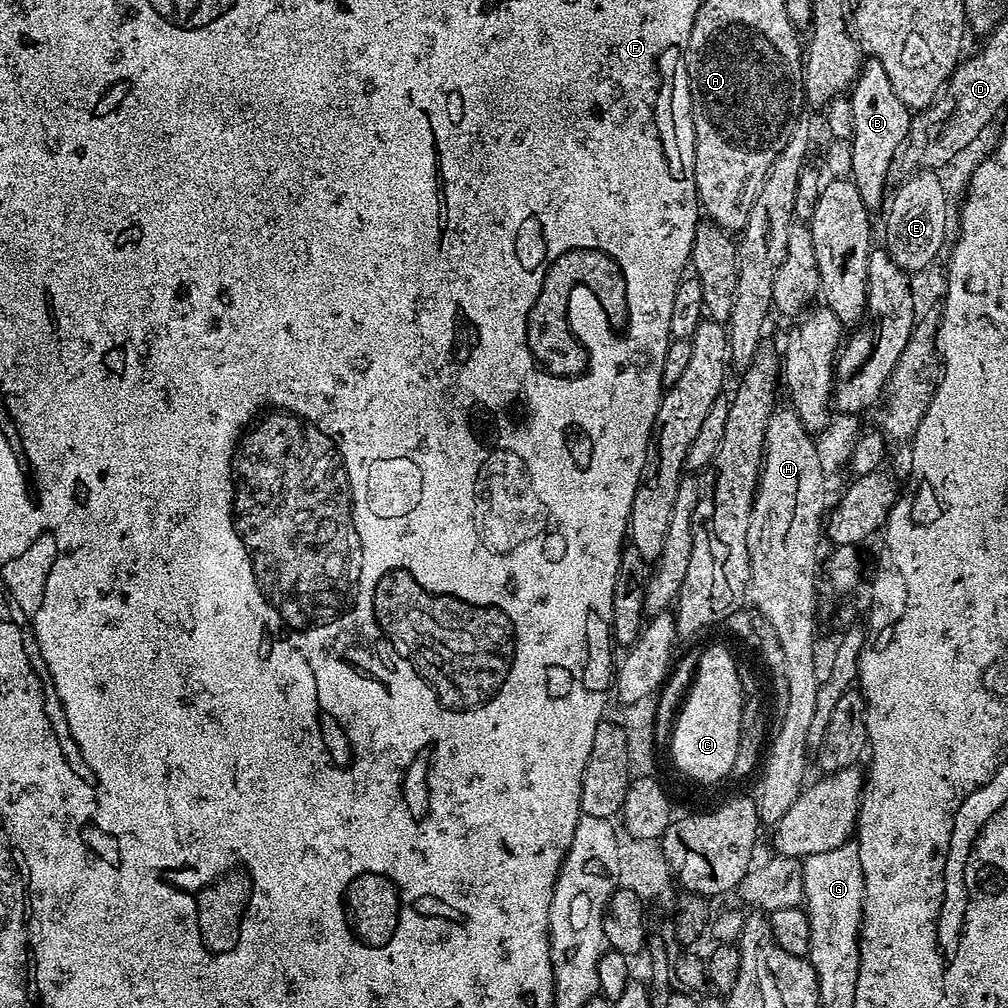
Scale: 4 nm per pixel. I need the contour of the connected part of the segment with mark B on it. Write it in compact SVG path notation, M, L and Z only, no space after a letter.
M868 58L863 61L860 75L850 89L850 110L852 111L852 146L851 161L853 163L851 181L858 194L862 194L862 202L869 210L876 210L886 200L886 180L892 159L897 159L903 149L910 130L913 113L904 105L902 98L894 94L894 86L890 86L890 78L886 78L886 70L882 70L882 62Z

